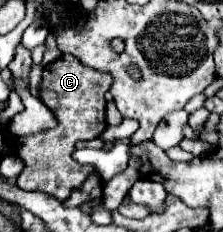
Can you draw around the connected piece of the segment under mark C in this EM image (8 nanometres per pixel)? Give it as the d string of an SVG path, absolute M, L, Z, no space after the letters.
M65 54L43 68L41 100L54 113L57 126L53 132L39 132L19 138L19 156L27 162L25 170L17 178L17 186L21 190L39 190L53 198L59 198L61 202L71 194L71 190L79 188L81 182L85 182L87 174L91 174L93 168L79 162L69 162L69 156L75 150L77 140L99 138L107 128L105 92L111 88L111 84L111 75L81 64L71 54Z

